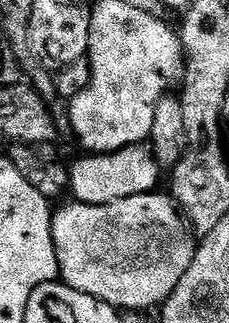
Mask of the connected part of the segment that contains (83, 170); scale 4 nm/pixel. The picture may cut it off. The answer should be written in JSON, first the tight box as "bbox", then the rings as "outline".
{"bbox":[69,144,161,204],"outline":[[[133,144],[116,152],[87,154],[69,168],[69,192],[81,204],[108,204],[121,198],[133,198],[146,192],[154,192],[160,186],[161,165],[154,151],[143,144]]]}

